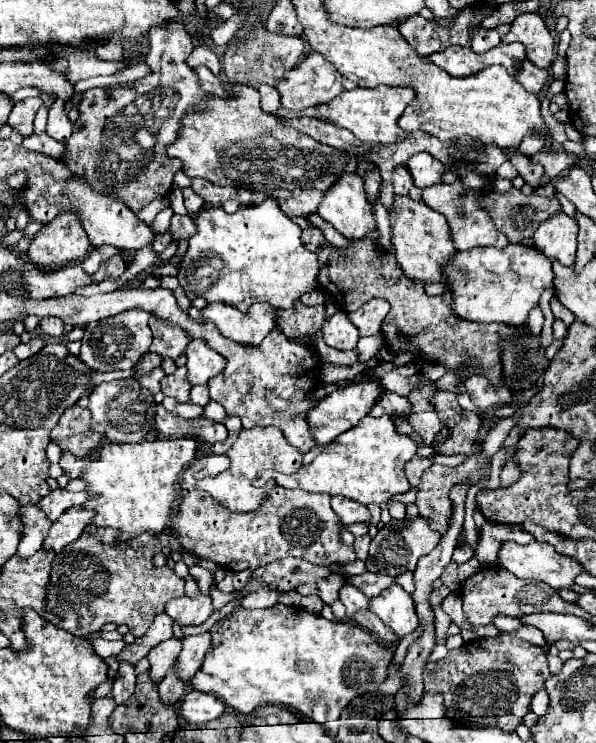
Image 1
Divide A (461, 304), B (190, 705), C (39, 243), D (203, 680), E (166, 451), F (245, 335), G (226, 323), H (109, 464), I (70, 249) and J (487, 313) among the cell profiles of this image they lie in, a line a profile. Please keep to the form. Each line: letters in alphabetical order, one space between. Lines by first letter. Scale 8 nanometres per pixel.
A J
B
C I
D
E H
F G

